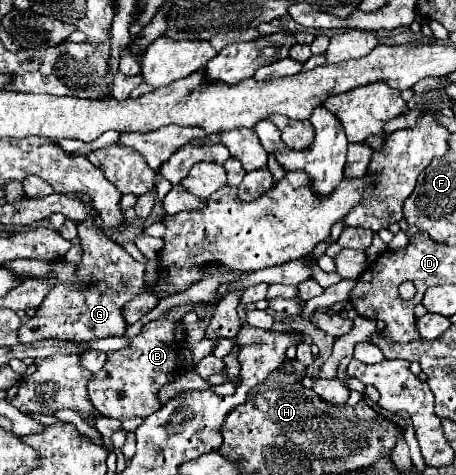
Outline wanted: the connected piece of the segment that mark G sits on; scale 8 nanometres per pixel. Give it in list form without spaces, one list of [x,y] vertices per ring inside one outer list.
[[[84,219],[82,223],[78,223],[78,237],[84,249],[78,277],[90,279],[90,287],[84,289],[68,285],[52,287],[42,305],[36,309],[36,315],[28,319],[28,323],[22,323],[20,343],[34,343],[44,339],[94,341],[102,337],[124,335],[126,321],[122,319],[122,305],[142,293],[144,263],[134,261],[118,243],[106,237],[106,233],[96,225],[94,219]]]

